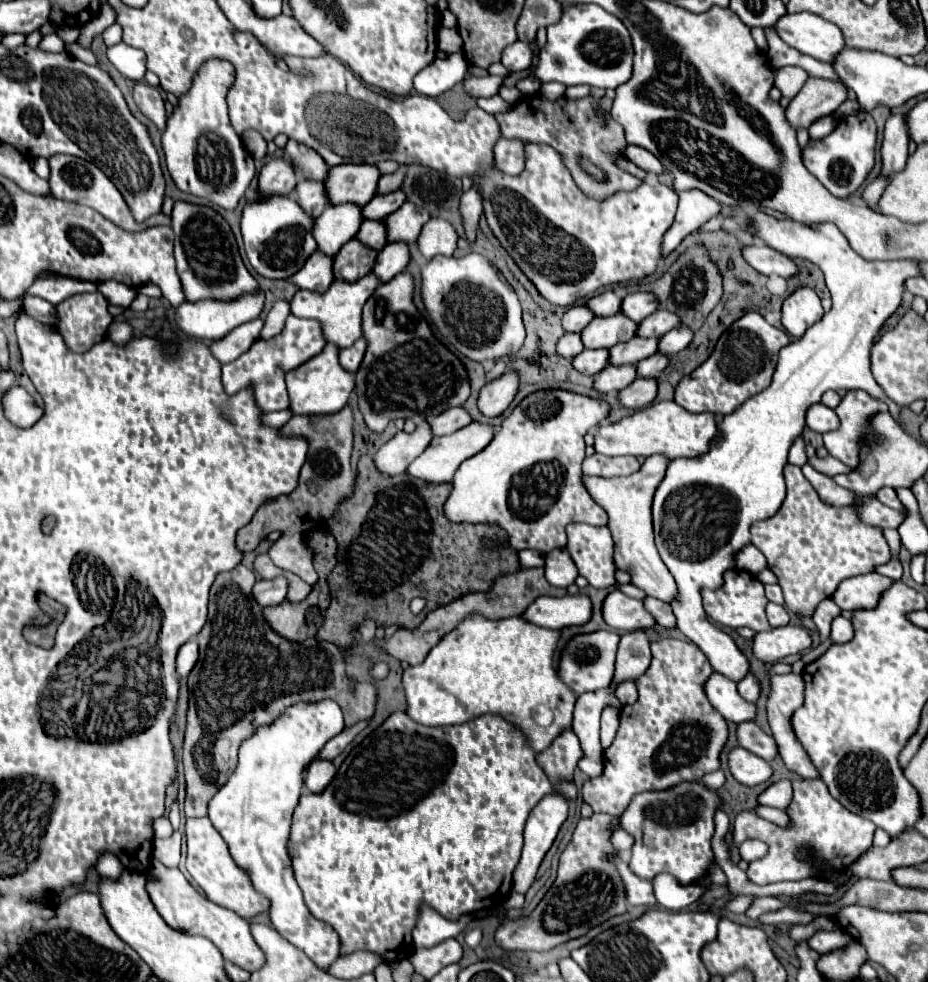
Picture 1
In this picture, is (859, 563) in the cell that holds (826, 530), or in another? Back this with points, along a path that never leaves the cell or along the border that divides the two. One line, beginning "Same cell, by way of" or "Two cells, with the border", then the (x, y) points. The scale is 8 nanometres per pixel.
Same cell, by way of (837, 538), (840, 554)

